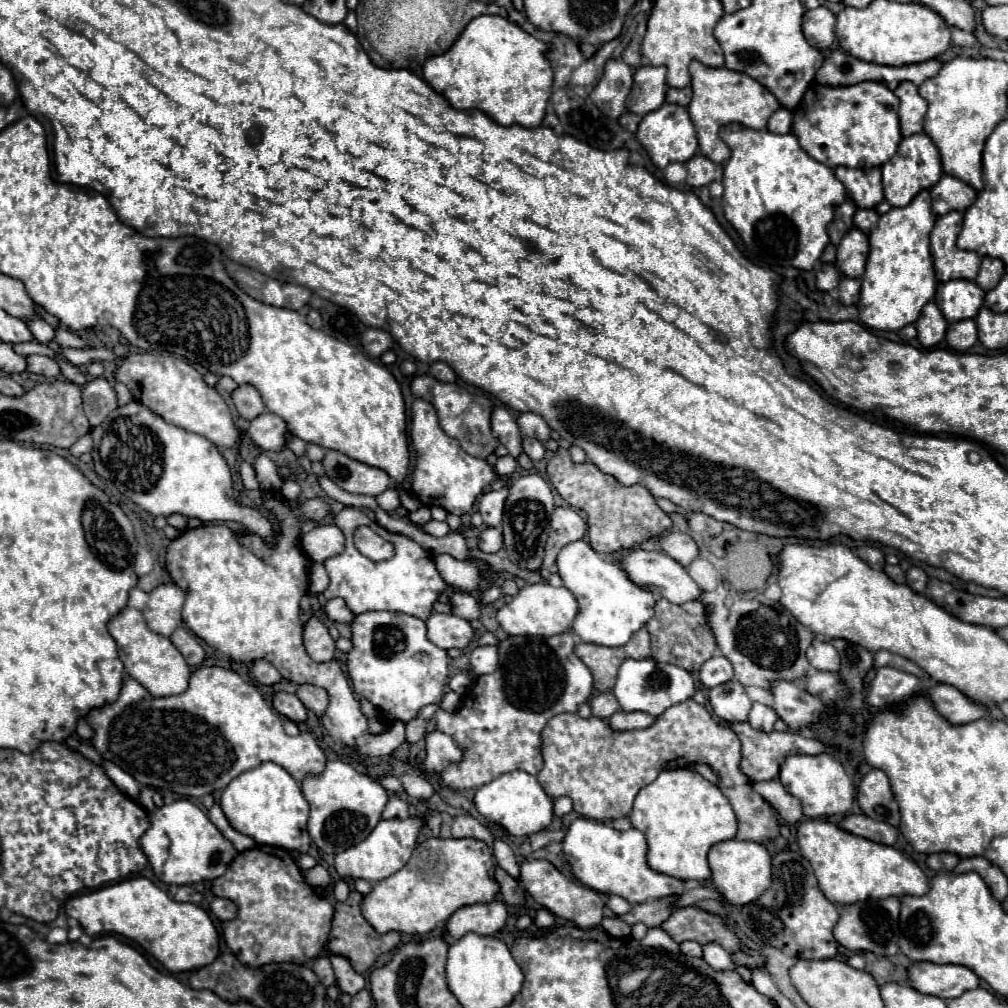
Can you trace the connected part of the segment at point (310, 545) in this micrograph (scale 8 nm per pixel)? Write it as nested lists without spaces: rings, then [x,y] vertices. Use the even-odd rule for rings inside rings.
[[[318,525],[302,537],[304,553],[318,563],[344,551],[344,535],[336,525]]]

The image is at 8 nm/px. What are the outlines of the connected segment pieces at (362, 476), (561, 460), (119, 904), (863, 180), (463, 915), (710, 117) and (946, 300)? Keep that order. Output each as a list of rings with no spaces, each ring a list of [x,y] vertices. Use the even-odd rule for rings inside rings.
[[[328,451],[324,457],[326,475],[344,491],[348,493],[362,493],[362,495],[380,495],[384,489],[390,487],[390,477],[386,471],[378,467],[370,467],[340,451]]]
[[[558,449],[546,467],[548,479],[558,495],[572,507],[588,515],[588,539],[596,553],[614,553],[630,549],[672,527],[670,517],[656,505],[656,499],[646,487],[622,485],[616,477],[602,473],[594,463],[576,465],[568,449]]]
[[[143,876],[128,877],[102,889],[76,895],[68,899],[64,911],[68,917],[76,919],[90,937],[102,933],[124,935],[172,973],[204,967],[218,955],[218,931],[208,913],[194,903],[174,901]]]
[[[836,167],[836,177],[844,183],[848,195],[854,199],[858,209],[874,209],[884,201],[882,193],[882,173],[878,167],[870,169],[850,169]]]
[[[502,901],[476,903],[460,907],[454,915],[450,915],[446,923],[446,931],[452,939],[460,939],[466,933],[478,935],[494,935],[506,923],[506,905]]]
[[[698,61],[690,63],[691,88],[694,91],[688,114],[694,127],[696,127],[696,137],[700,145],[700,153],[714,163],[724,163],[730,159],[730,149],[728,145],[718,137],[718,131],[726,123],[744,123],[746,127],[752,129],[766,129],[766,123],[770,115],[780,107],[778,99],[756,79],[730,71],[726,67],[706,67]],[[718,123],[718,125],[712,125]]]
[[[954,279],[938,285],[934,303],[944,313],[946,321],[962,321],[978,315],[984,305],[984,295],[984,289],[980,289],[974,281]]]

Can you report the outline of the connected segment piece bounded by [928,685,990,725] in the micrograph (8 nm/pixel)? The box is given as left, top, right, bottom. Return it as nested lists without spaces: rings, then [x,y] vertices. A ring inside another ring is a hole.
[[[934,685],[928,689],[928,695],[938,713],[954,725],[964,725],[990,715],[984,705],[974,703],[970,697],[966,697],[952,685]]]

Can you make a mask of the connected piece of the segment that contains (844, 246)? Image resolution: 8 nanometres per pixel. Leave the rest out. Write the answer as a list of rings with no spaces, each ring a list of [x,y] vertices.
[[[850,229],[838,245],[836,265],[846,277],[862,277],[868,257],[868,237],[860,229]]]

